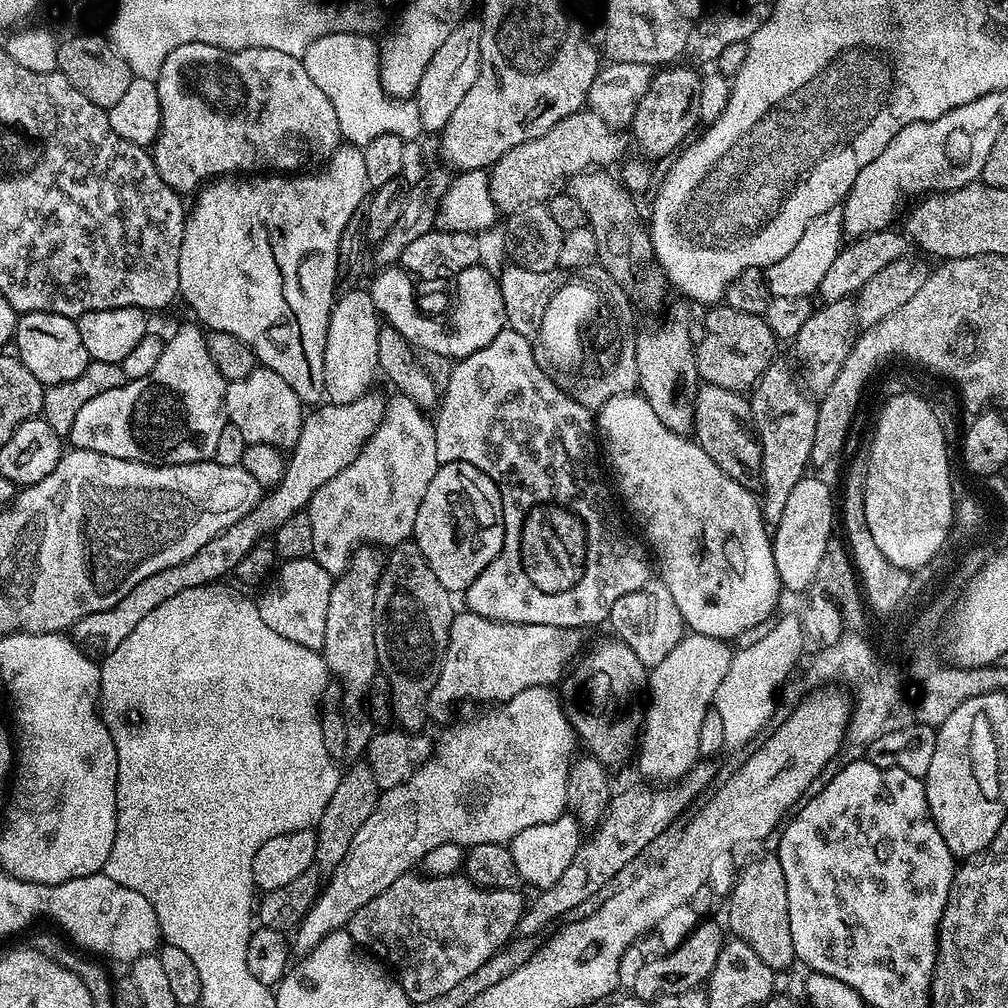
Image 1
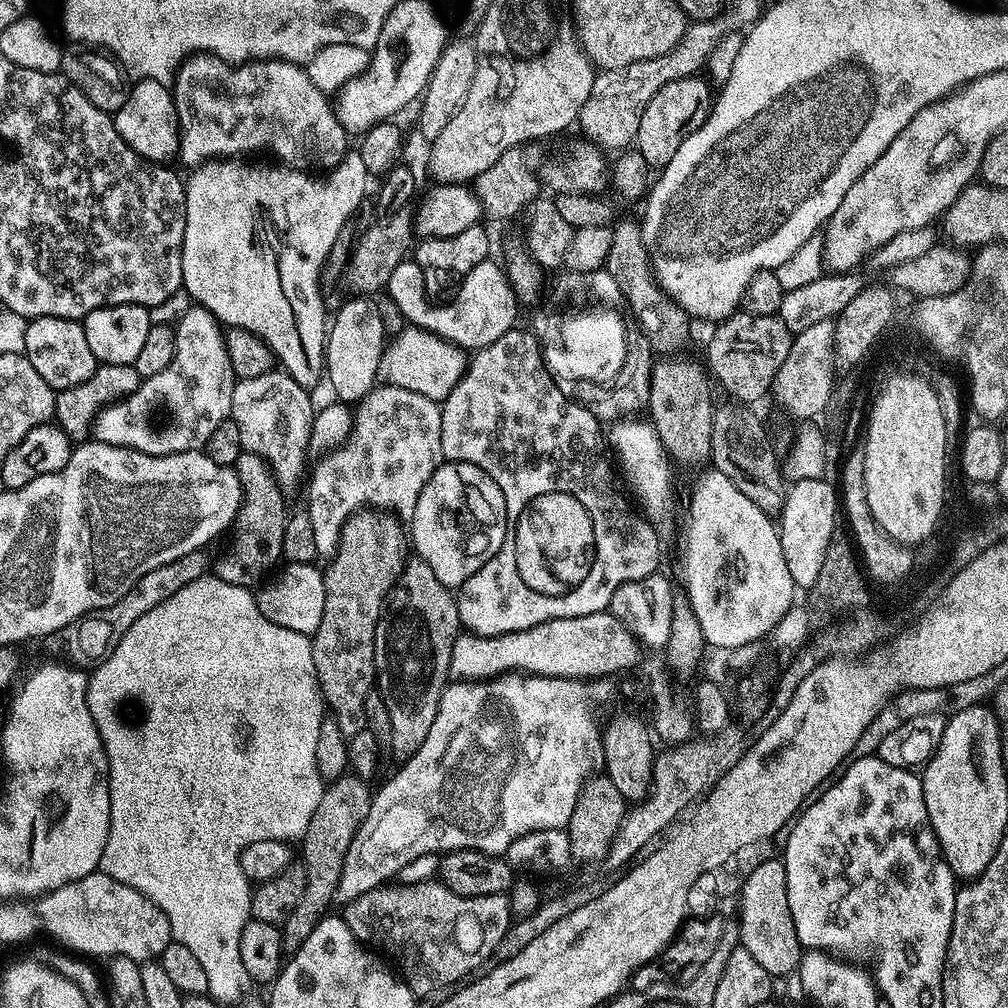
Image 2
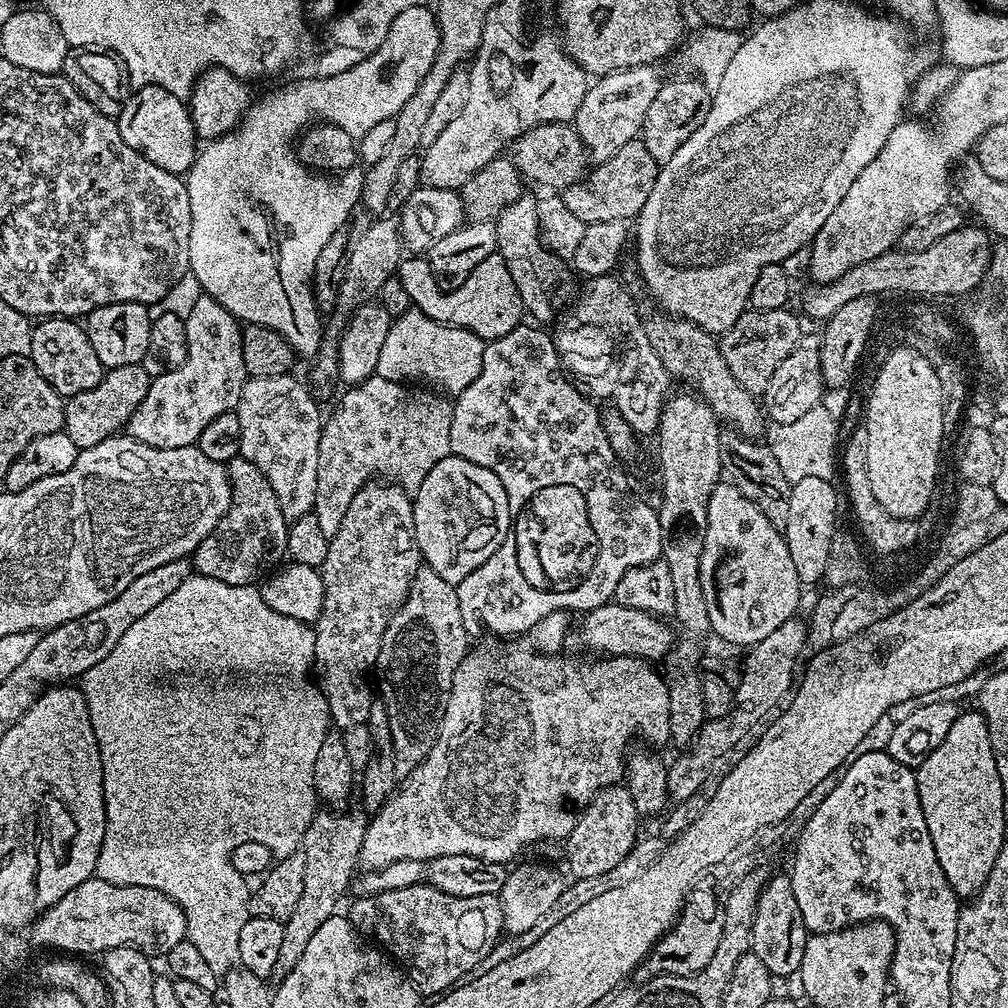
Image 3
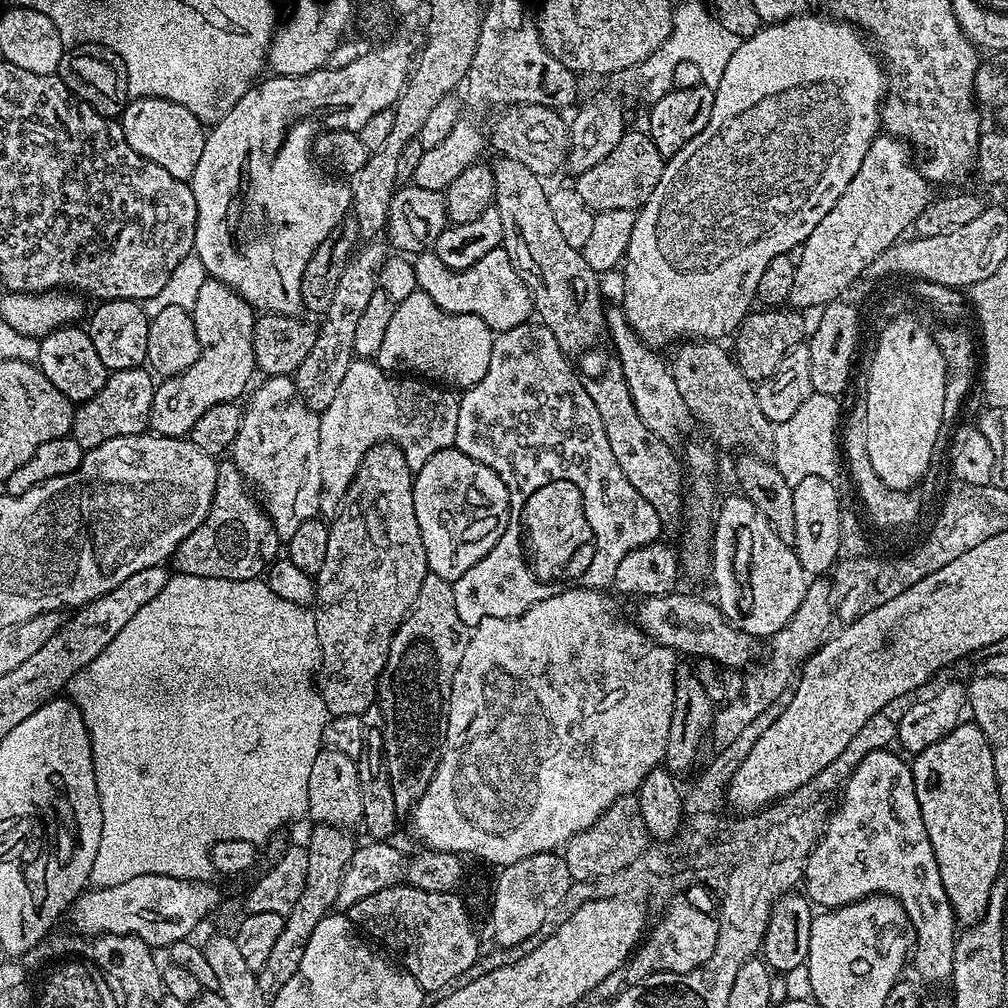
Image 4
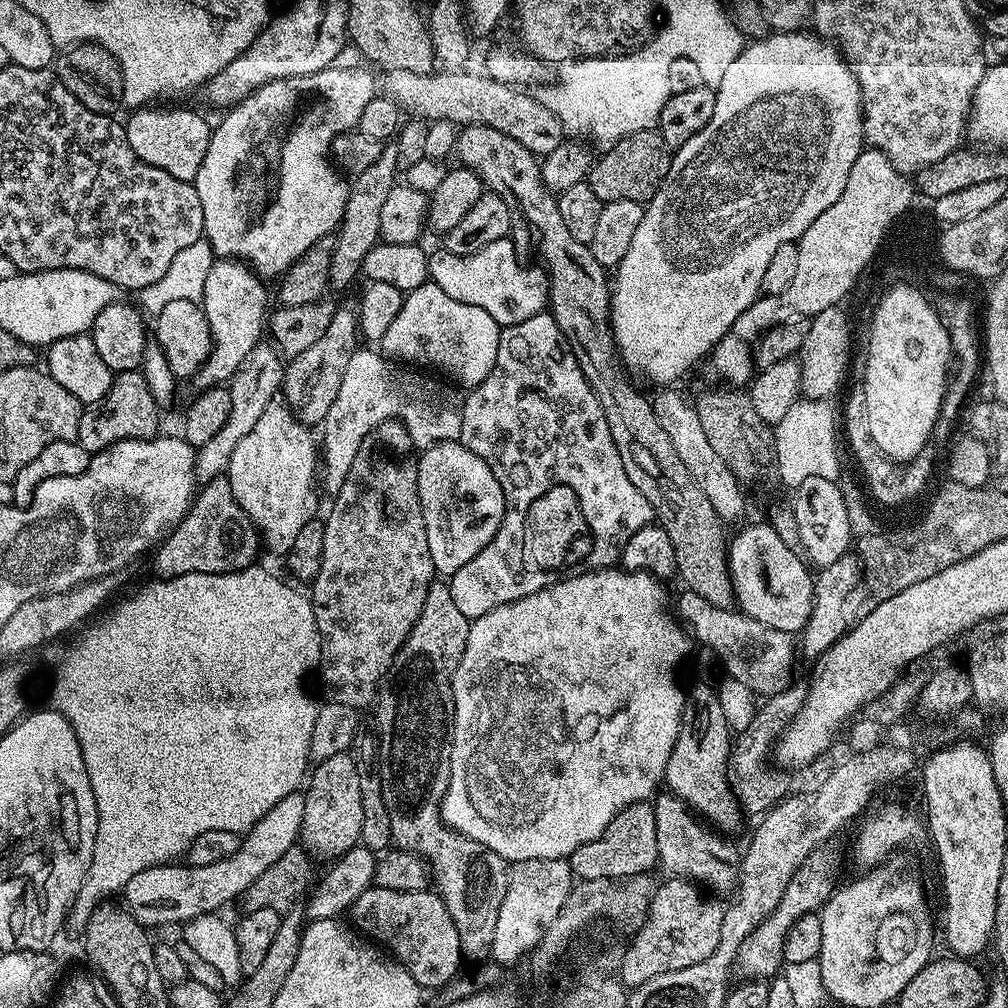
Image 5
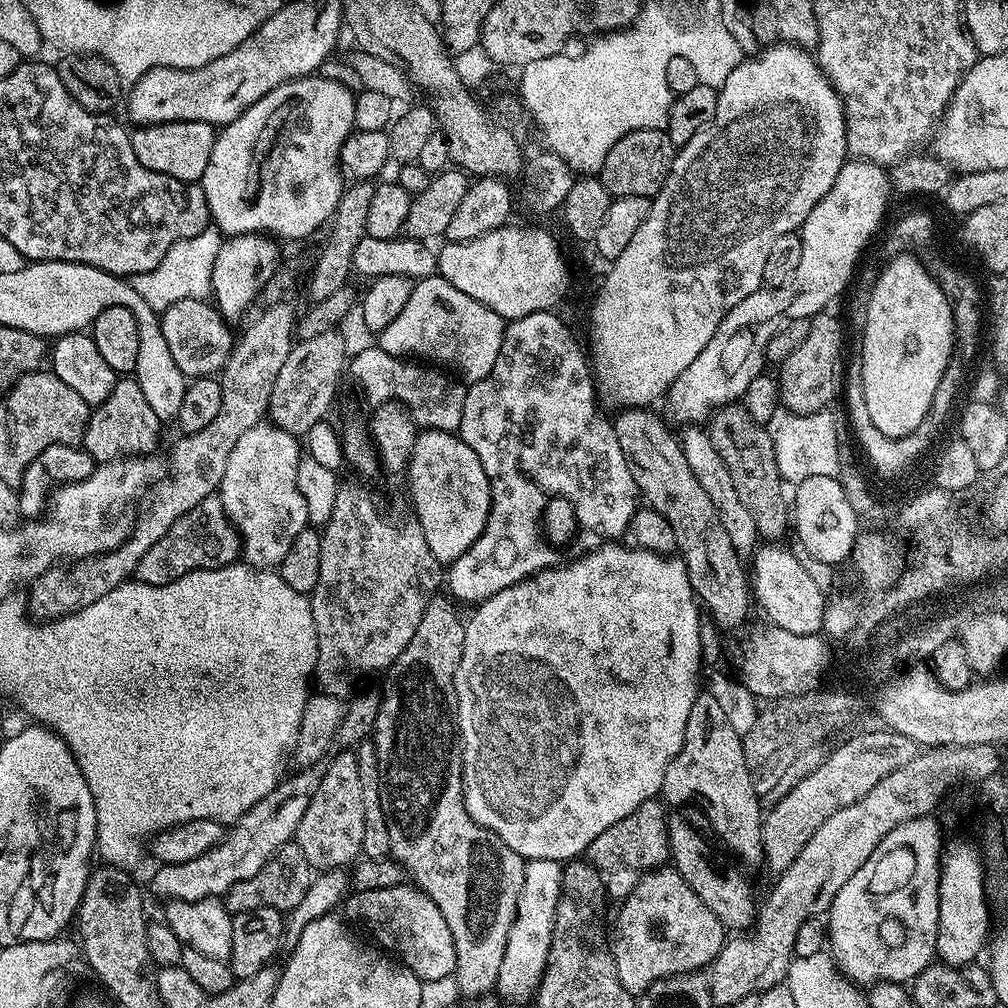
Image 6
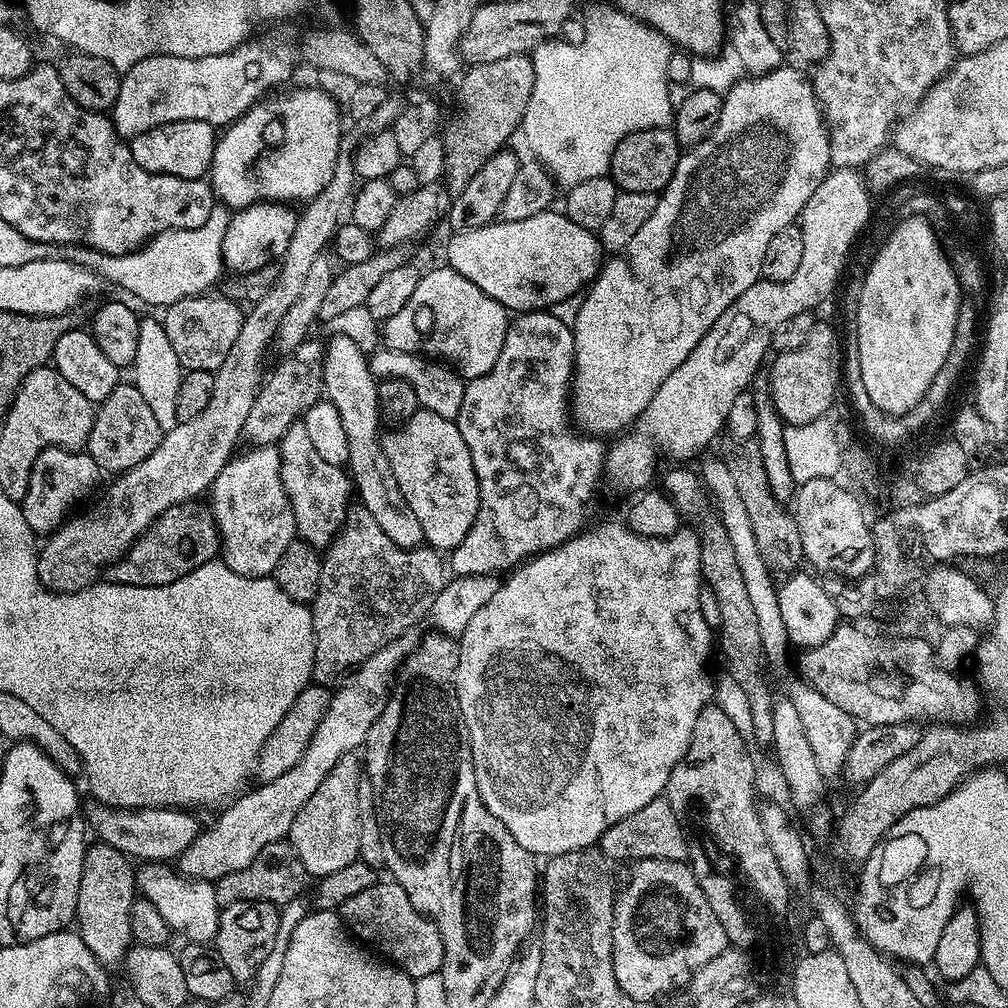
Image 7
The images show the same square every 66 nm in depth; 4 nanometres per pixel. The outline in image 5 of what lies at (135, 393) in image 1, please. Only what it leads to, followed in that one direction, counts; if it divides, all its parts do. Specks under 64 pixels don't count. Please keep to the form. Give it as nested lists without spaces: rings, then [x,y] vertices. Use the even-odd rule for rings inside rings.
[[[220,258],[210,266],[202,307],[206,322],[210,326],[212,352],[194,377],[194,383],[200,390],[227,385],[232,376],[244,367],[249,354],[261,341],[260,331],[265,331],[269,308],[268,292],[260,284],[263,284],[261,277],[239,259]]]

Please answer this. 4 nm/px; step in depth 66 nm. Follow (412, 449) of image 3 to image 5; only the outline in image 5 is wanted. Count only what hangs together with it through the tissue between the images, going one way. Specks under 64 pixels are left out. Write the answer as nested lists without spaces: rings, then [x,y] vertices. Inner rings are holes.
[[[363,348],[353,352],[350,362],[346,362],[342,387],[322,425],[322,484],[332,494],[339,490],[350,473],[363,439],[382,423],[399,421],[408,431],[413,445],[420,450],[447,440],[459,440],[462,430],[464,396],[451,383],[419,376],[416,373],[419,371],[397,366],[379,351]]]

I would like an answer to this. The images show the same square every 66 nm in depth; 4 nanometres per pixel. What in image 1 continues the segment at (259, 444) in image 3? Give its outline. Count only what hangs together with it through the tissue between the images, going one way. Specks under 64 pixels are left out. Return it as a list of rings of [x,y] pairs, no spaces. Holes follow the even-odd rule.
[[[257,366],[246,378],[231,381],[224,395],[224,410],[228,414],[228,423],[238,426],[242,430],[242,438],[249,444],[269,444],[281,450],[290,450],[298,442],[298,434],[304,425],[306,415],[305,405],[300,403],[298,394],[290,390],[290,386],[274,370]]]

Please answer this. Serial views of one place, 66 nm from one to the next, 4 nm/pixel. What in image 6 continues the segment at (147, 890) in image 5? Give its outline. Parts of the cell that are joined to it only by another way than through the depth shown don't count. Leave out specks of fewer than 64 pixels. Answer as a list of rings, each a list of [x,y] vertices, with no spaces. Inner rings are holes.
[[[304,766],[299,771],[297,776],[289,775],[281,779],[274,790],[254,802],[254,806],[237,818],[235,824],[225,831],[223,838],[206,850],[206,854],[185,864],[160,864],[152,876],[153,890],[163,898],[194,902],[207,896],[223,897],[238,882],[258,874],[269,858],[295,837],[298,822],[302,822],[302,814],[306,814],[306,806],[310,806],[310,797],[314,790],[318,790],[321,769]]]

